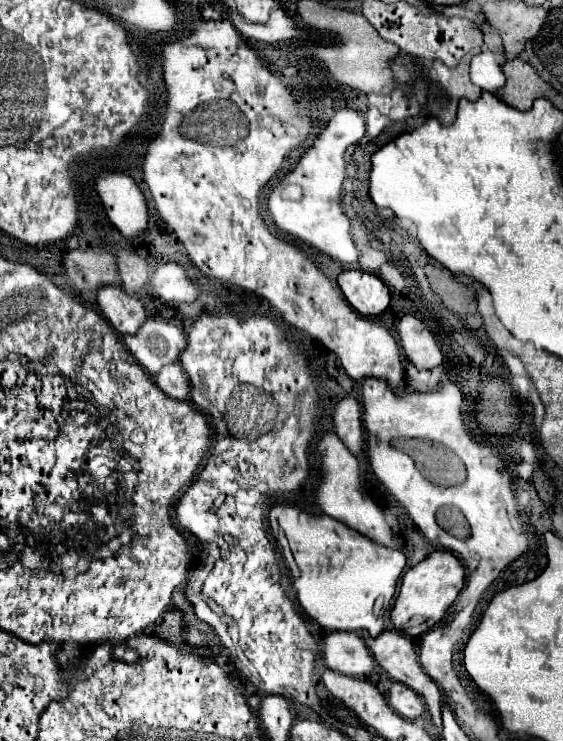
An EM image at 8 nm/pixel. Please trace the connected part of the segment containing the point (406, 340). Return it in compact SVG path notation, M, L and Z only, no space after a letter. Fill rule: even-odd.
M403 316L397 326L397 332L399 332L407 358L419 370L431 370L443 364L441 348L437 346L433 334L425 328L425 324L419 318Z

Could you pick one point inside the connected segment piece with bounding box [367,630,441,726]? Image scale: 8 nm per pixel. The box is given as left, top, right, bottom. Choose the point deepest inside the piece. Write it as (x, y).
(394, 652)

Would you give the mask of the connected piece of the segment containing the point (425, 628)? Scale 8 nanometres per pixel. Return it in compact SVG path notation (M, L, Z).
M437 550L433 554L429 554L423 562L411 566L403 580L401 580L401 588L399 588L399 596L395 600L395 606L391 610L391 620L393 626L397 630L403 630L403 626L413 618L413 616L421 616L425 618L423 624L415 626L415 628L407 628L403 630L407 636L411 638L419 638L425 632L429 632L435 624L441 622L441 618L445 616L445 612L449 610L449 606L455 602L459 590L465 584L465 570L461 566L461 562L447 550Z

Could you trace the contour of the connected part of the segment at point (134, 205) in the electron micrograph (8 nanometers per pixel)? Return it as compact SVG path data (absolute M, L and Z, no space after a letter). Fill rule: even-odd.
M105 172L97 178L97 192L109 220L127 238L147 228L147 206L135 180L123 172Z

